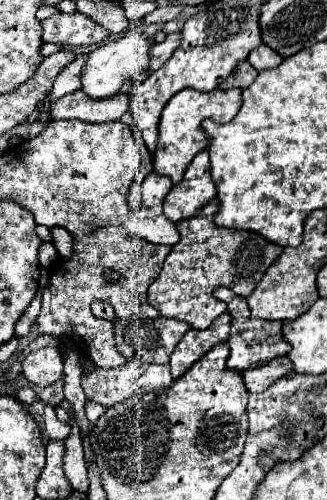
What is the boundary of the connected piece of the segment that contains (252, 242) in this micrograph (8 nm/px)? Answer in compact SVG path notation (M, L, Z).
M217 198L209 202L197 216L177 222L181 240L171 248L161 274L149 286L149 304L157 308L165 318L185 320L195 330L205 330L221 316L227 306L219 302L213 292L219 286L231 288L237 296L249 296L265 276L267 268L283 252L281 246L267 242L255 232L217 228L213 218L219 212Z

